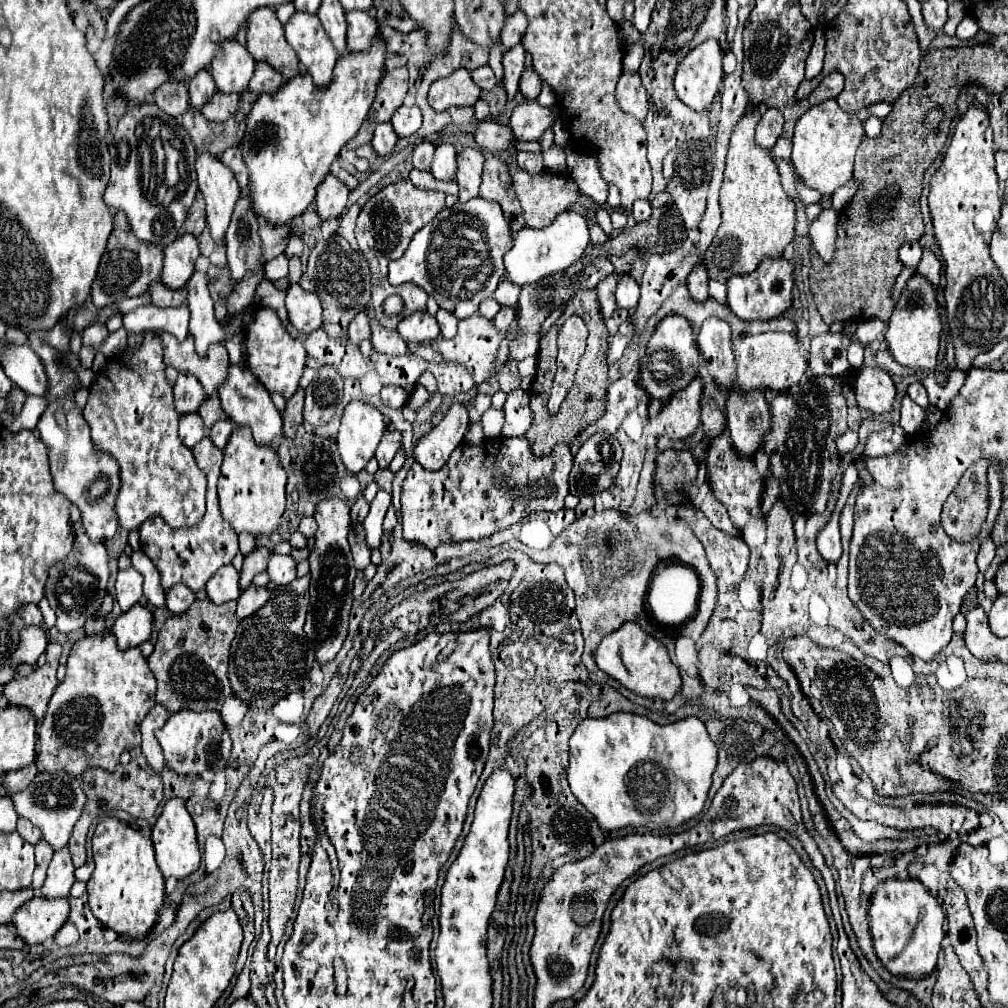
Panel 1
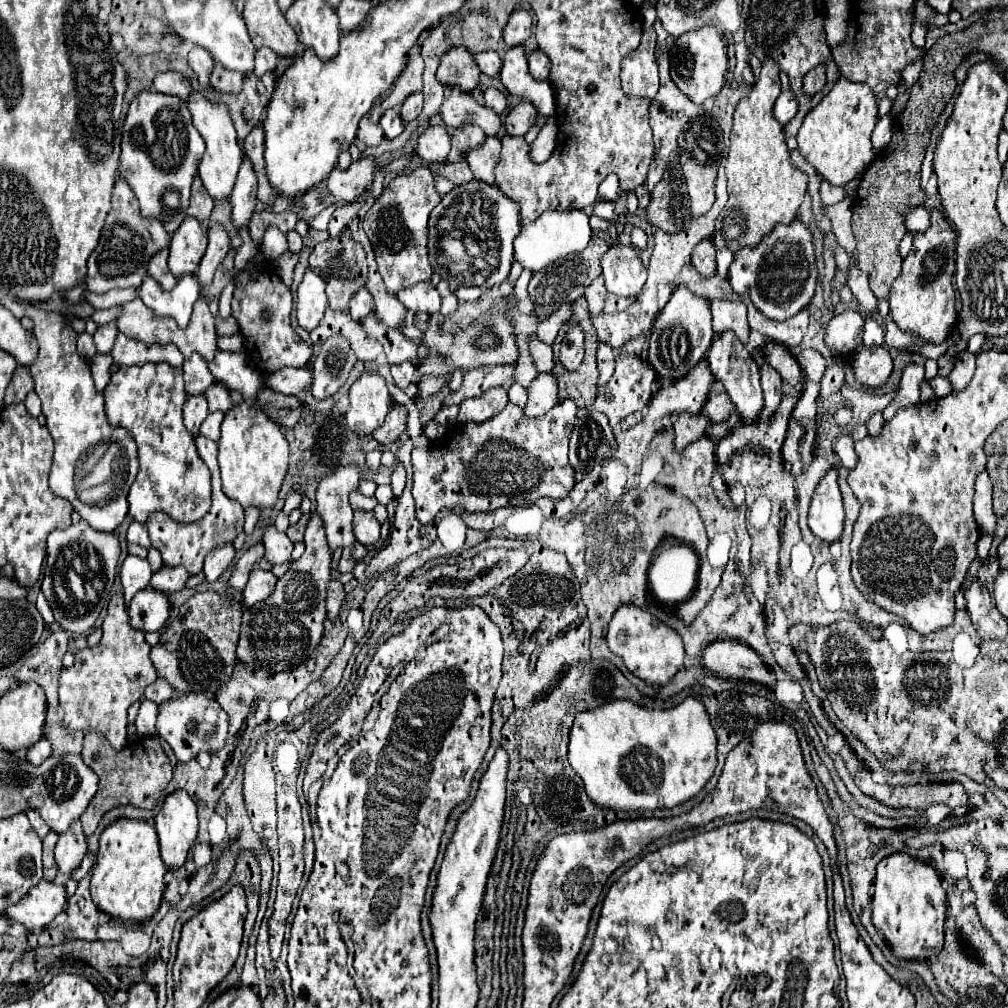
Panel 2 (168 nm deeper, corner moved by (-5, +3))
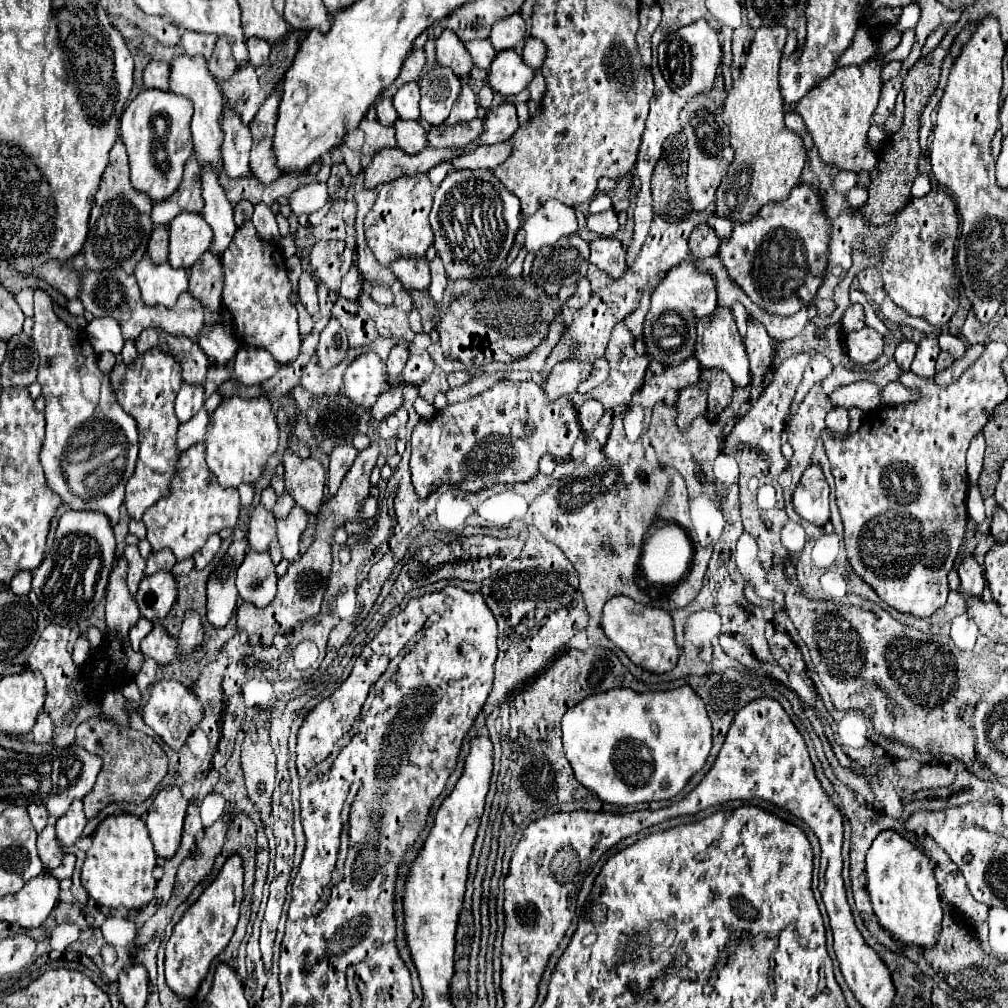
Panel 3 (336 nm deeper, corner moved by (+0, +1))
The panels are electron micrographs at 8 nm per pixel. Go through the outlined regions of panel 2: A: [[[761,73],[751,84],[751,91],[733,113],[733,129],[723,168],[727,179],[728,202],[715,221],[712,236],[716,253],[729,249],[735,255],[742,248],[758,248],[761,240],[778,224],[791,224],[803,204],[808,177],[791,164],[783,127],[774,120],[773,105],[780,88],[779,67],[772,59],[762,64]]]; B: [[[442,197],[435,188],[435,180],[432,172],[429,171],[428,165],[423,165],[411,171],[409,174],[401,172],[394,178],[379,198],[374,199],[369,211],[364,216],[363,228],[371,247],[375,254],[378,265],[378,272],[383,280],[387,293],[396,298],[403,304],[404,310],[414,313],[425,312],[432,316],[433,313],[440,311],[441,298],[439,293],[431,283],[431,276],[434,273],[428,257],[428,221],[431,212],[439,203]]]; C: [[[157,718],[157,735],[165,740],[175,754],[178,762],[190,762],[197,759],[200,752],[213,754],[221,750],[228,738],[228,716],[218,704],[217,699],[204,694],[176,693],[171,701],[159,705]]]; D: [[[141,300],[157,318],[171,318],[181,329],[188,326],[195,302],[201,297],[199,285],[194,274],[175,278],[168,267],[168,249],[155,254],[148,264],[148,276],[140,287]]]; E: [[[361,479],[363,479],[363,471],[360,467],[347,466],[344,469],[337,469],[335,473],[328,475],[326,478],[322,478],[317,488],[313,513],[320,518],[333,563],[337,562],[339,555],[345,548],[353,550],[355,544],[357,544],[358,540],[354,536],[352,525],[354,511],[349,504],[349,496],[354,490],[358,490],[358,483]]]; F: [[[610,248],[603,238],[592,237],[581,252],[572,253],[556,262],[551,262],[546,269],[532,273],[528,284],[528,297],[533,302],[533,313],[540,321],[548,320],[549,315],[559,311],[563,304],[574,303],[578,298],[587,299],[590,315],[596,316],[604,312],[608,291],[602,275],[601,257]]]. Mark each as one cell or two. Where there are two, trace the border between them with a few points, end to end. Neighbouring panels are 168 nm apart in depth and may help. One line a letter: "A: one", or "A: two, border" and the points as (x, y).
A: one
B: two, border (430, 283), (420, 283), (411, 285), (408, 288), (402, 288), (396, 295)
C: one
D: two, border (148, 275), (163, 289), (167, 290), (174, 287), (177, 279)
E: one
F: two, border (601, 275), (584, 290), (584, 296)

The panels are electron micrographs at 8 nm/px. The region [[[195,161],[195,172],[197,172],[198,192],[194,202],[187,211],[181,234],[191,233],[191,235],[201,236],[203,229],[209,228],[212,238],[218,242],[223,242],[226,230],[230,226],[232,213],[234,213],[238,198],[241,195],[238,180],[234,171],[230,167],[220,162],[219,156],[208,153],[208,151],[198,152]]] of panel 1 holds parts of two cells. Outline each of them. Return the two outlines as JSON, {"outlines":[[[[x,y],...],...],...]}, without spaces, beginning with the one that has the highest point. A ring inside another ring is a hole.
{"outlines":[[[[208,151],[197,154],[195,172],[199,191],[205,199],[207,228],[214,240],[223,242],[241,195],[238,180],[234,171],[220,162],[219,156]]],[[[198,190],[194,202],[192,202],[189,211],[187,211],[181,234],[191,233],[191,235],[195,235],[198,238],[198,236],[201,236],[203,229],[207,228],[206,218],[205,199],[202,196],[202,192]]]]}

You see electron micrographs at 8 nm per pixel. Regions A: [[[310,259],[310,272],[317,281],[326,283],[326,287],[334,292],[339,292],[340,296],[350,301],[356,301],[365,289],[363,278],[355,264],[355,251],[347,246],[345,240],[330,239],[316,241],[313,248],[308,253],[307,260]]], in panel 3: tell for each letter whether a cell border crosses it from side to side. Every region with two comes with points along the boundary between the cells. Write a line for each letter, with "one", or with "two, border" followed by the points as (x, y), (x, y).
A: two, border (354, 263), (343, 274), (338, 285), (339, 291)

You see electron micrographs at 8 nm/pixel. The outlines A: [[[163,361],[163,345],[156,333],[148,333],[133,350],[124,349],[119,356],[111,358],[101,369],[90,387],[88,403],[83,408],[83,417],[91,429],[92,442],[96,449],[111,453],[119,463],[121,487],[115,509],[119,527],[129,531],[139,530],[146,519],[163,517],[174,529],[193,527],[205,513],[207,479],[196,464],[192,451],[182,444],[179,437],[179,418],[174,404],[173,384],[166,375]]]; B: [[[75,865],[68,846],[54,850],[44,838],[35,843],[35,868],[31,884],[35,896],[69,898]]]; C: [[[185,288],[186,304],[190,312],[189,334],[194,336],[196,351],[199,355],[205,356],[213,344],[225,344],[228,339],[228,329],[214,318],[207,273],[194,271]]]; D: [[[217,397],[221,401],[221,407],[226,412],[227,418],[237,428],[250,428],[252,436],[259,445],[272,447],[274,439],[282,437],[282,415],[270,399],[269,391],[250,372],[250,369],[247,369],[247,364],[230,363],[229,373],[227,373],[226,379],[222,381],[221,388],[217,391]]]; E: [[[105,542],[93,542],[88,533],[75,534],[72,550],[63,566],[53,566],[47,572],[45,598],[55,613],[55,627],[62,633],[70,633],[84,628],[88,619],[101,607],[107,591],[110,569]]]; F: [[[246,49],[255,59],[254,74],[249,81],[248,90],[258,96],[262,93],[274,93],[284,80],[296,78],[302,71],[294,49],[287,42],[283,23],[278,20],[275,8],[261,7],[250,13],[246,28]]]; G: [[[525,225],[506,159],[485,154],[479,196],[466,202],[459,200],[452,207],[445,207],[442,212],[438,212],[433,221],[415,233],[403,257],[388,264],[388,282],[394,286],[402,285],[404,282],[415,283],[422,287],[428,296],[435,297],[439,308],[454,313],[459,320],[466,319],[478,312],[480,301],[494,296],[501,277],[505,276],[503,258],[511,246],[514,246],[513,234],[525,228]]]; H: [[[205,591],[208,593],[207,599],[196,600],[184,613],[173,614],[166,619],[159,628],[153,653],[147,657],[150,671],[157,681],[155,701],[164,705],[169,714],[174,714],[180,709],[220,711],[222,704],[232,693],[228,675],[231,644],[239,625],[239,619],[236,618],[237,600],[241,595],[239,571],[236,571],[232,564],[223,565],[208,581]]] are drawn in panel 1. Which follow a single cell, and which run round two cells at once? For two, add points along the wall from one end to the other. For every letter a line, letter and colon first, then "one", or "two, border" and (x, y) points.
A: one
B: two, border (54, 850), (46, 869), (45, 878), (38, 890), (40, 894)
C: one
D: one
E: one
F: two, border (255, 61), (265, 60), (284, 79)
G: two, border (479, 196), (488, 200), (494, 200), (499, 205), (512, 234)
H: two, border (208, 598), (216, 604), (228, 600), (236, 601)

